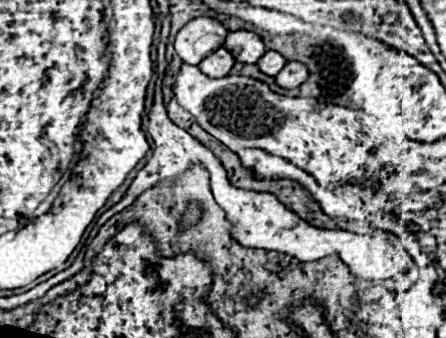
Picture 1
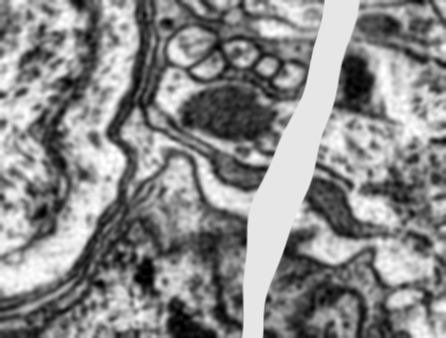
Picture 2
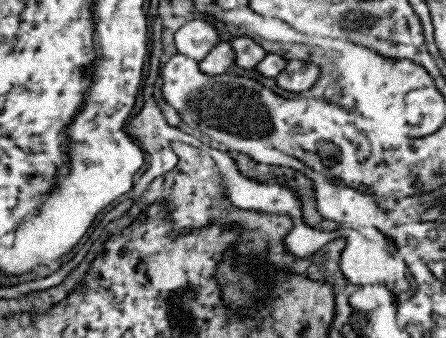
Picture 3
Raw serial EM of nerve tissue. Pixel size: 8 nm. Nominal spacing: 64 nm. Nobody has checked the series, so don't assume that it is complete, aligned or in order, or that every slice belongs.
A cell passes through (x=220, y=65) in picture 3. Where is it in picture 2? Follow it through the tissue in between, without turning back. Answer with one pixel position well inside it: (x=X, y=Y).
(x=209, y=69)

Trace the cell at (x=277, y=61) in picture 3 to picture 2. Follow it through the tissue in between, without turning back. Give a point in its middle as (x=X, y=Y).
(x=267, y=67)

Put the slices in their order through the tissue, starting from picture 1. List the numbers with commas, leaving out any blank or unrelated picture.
1, 2, 3

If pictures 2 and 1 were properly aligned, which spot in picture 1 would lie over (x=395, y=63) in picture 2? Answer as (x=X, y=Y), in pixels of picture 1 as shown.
(x=369, y=58)

